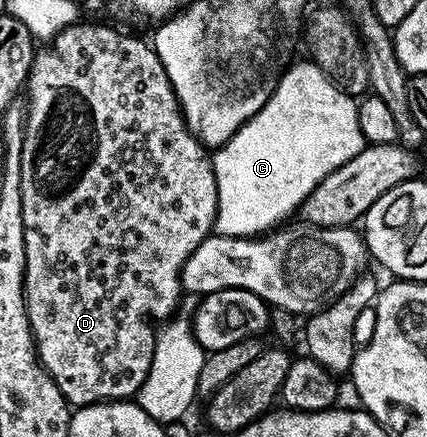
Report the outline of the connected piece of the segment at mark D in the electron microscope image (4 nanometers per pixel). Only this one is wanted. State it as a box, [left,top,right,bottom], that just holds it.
[21,22,217,408]

